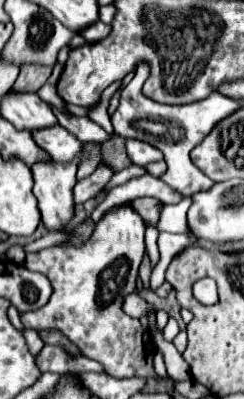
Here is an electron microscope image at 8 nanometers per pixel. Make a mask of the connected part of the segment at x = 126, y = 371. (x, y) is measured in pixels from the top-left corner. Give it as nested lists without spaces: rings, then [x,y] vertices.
[[[120,205],[108,211],[102,221],[98,221],[92,237],[84,241],[82,245],[56,245],[48,247],[36,253],[28,253],[24,267],[30,271],[38,271],[46,275],[54,287],[54,293],[50,301],[38,309],[22,315],[22,321],[26,327],[36,329],[36,331],[60,331],[66,335],[84,357],[98,361],[104,367],[104,373],[110,377],[146,377],[146,379],[158,379],[154,373],[152,365],[152,355],[154,355],[154,343],[150,333],[142,327],[138,319],[132,319],[124,315],[122,303],[124,299],[136,291],[138,287],[138,267],[144,257],[144,221],[142,217],[132,211],[130,205]]]

